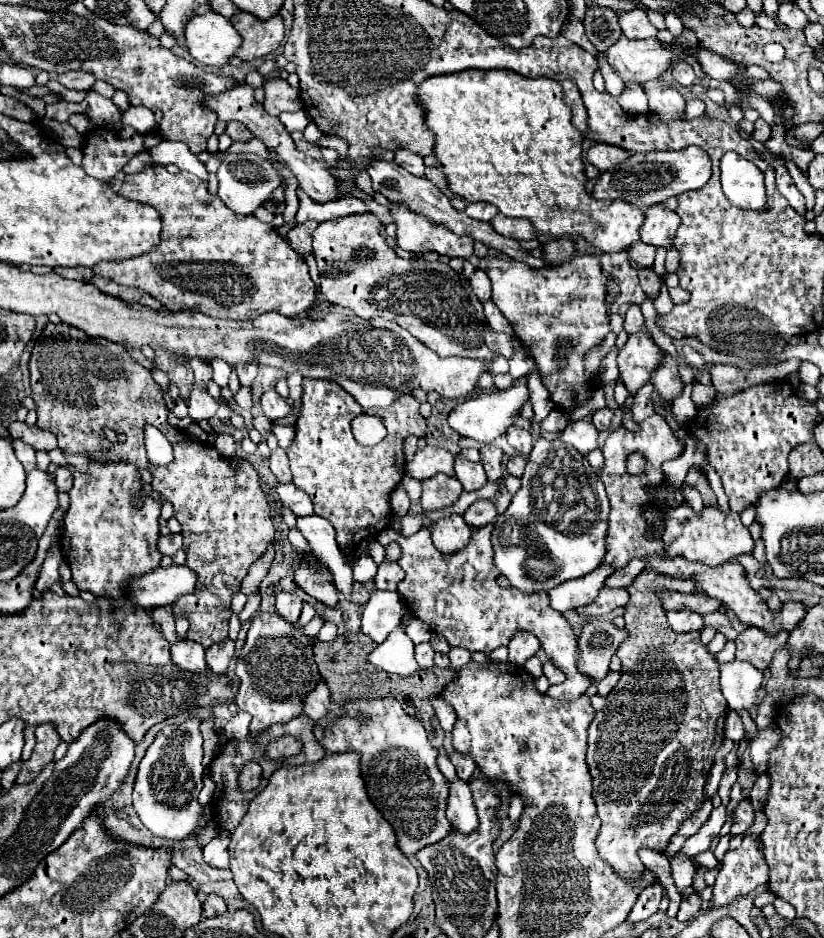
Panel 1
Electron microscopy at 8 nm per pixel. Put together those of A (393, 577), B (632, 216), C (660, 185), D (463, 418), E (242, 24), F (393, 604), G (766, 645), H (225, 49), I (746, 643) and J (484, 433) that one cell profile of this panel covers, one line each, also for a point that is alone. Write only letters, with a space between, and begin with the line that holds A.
A
B
C
D J
E
F
G I
H

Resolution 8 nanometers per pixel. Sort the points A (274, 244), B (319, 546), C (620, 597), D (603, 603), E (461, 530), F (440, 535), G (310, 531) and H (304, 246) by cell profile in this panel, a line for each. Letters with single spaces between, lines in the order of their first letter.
A
B G
C D
E F
H

